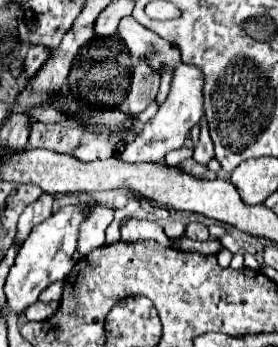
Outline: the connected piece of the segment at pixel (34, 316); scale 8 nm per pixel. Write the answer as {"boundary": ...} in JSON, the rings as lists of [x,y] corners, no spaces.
{"boundary":[[[36,301],[26,311],[24,315],[29,321],[46,321],[48,317],[52,317],[52,303],[42,303],[42,301]]]}

